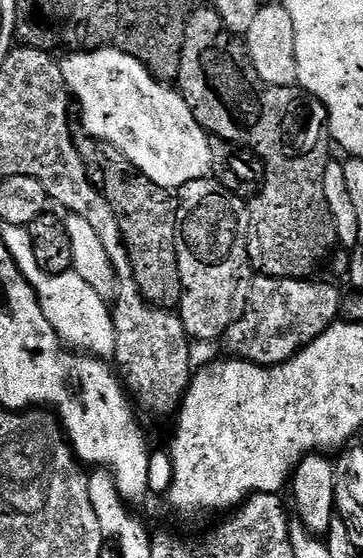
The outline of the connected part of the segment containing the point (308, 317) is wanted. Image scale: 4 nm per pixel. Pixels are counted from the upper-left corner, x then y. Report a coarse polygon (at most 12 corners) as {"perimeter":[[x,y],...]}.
{"perimeter":[[259,275],[231,357],[291,360],[343,311],[318,278]]}

